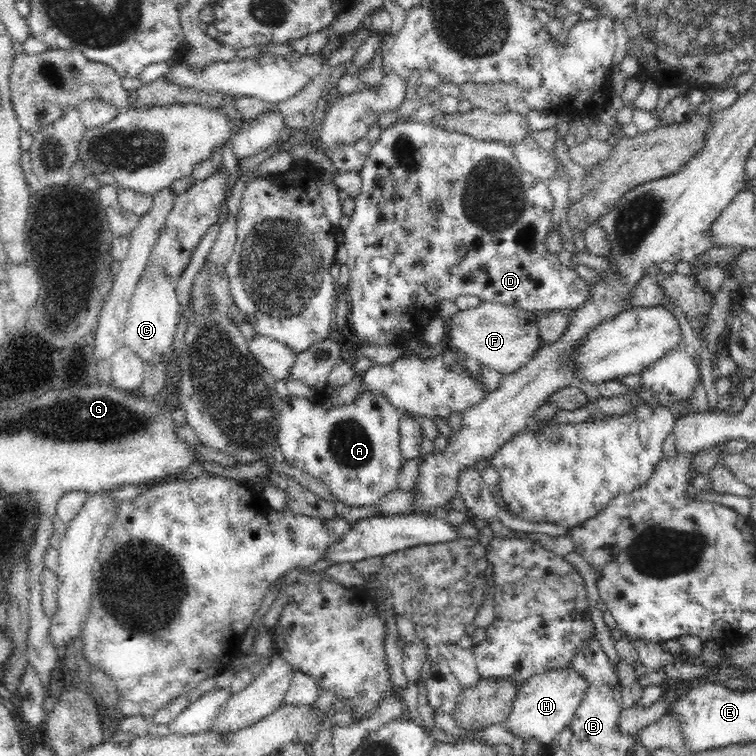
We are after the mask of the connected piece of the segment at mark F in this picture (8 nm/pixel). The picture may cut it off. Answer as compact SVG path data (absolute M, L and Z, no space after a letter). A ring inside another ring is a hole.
M481 302L475 308L463 307L458 314L447 318L446 346L474 359L490 376L517 372L526 366L542 347L538 334L536 313L498 302Z

